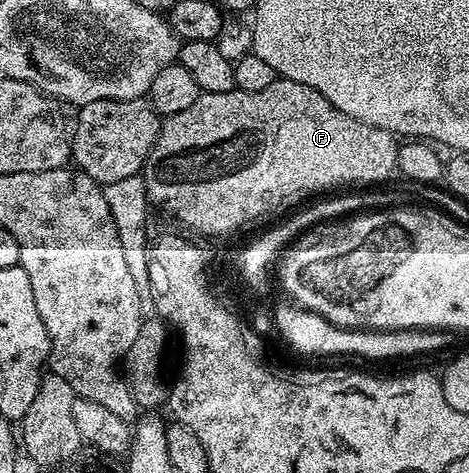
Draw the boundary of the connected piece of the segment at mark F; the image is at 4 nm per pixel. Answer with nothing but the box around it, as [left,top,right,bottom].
[141,77,400,235]

